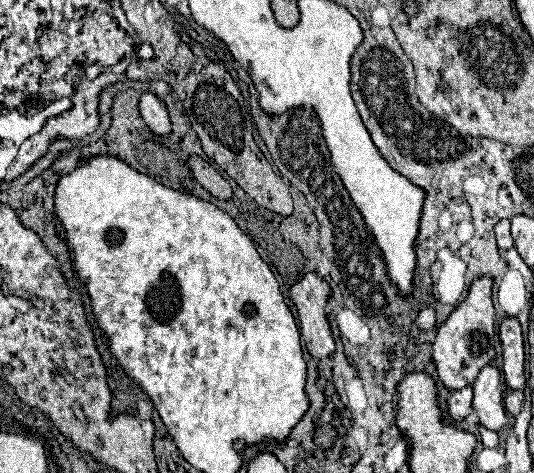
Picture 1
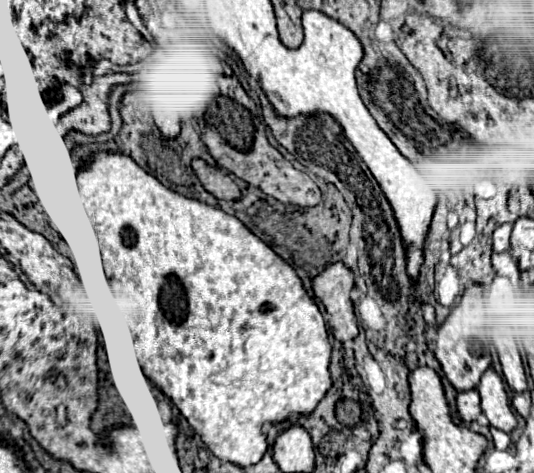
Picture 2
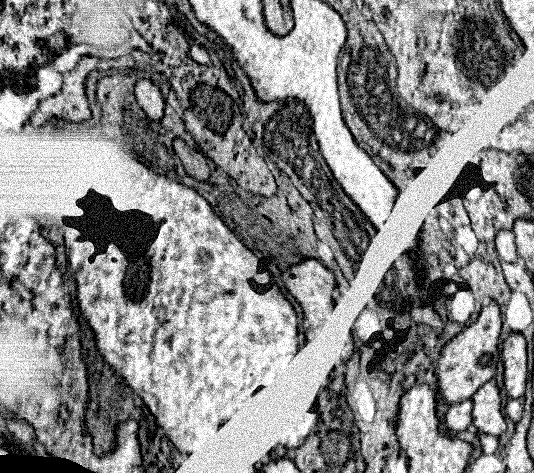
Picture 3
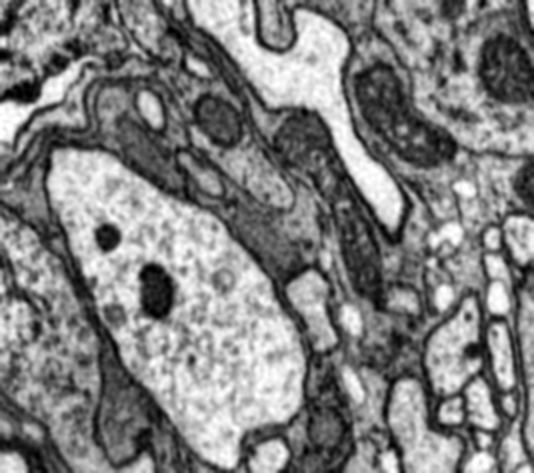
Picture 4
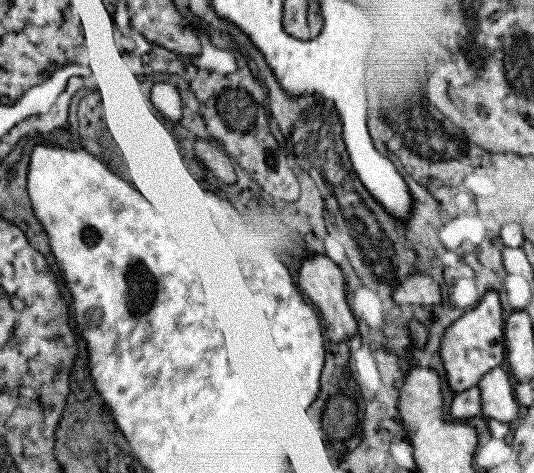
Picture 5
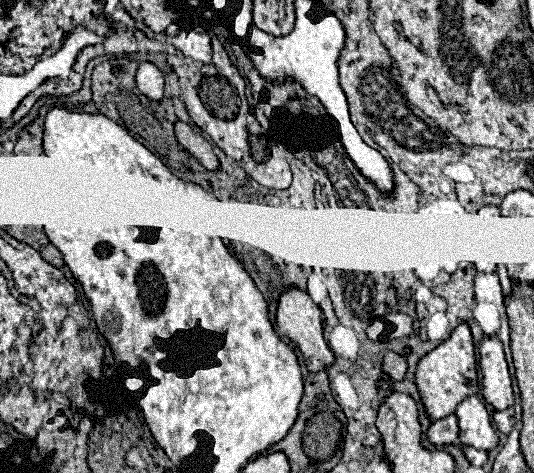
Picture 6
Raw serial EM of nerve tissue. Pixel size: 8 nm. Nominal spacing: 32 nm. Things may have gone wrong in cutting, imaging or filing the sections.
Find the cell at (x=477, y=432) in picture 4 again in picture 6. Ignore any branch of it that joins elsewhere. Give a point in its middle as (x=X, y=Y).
(x=478, y=458)

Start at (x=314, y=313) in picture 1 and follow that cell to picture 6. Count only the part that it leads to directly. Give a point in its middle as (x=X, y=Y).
(x=300, y=318)

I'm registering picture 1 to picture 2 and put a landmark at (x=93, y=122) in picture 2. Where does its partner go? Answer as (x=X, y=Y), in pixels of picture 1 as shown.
(x=77, y=123)

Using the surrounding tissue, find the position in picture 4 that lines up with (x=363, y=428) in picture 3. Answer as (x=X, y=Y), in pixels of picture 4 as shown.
(x=356, y=412)

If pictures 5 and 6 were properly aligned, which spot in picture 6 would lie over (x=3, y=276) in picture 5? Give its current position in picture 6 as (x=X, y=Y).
(x=19, y=284)

